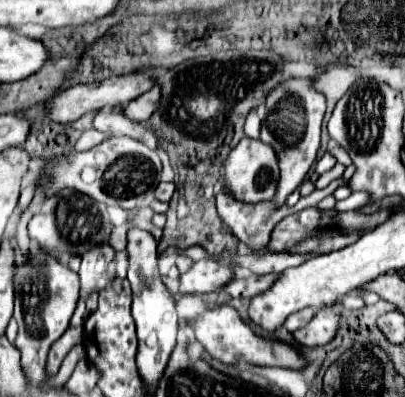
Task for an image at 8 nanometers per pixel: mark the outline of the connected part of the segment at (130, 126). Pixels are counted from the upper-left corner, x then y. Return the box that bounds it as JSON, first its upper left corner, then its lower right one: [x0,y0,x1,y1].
[93,111,139,139]

